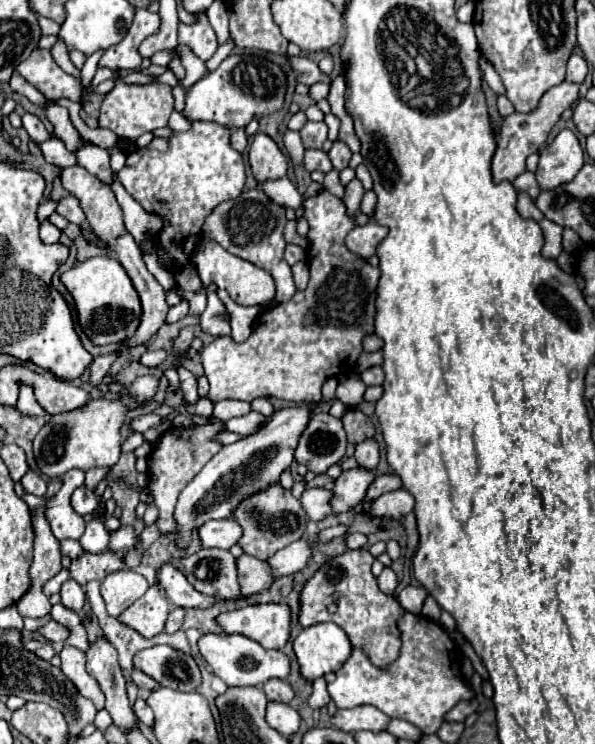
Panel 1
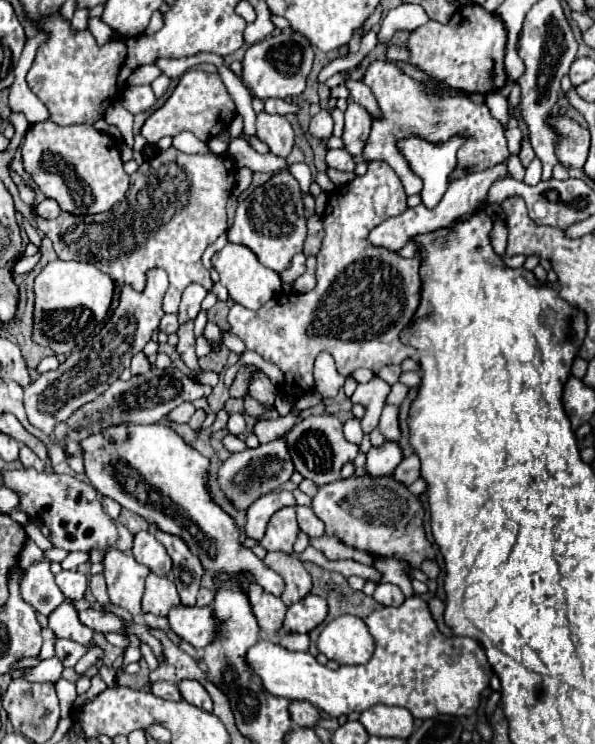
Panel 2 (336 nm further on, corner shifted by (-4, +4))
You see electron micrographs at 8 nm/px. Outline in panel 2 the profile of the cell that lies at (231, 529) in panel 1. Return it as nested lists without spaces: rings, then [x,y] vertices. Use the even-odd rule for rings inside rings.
[[[279,490],[279,492],[269,492],[261,498],[257,498],[249,508],[247,508],[247,526],[245,532],[249,538],[261,540],[267,528],[267,522],[271,520],[271,516],[285,508],[285,506],[295,506],[295,498],[291,492],[287,490]]]

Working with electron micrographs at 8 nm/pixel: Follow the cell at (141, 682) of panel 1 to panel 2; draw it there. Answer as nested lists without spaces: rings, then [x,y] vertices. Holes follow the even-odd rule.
[[[157,682],[157,684],[151,684],[151,692],[163,700],[181,700],[181,692],[175,684],[169,684],[169,682]]]

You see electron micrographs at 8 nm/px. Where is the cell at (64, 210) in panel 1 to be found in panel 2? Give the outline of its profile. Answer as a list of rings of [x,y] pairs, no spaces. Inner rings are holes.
[[[47,198],[41,204],[37,204],[35,214],[41,216],[41,218],[45,218],[45,220],[53,220],[53,218],[57,218],[61,214],[61,208],[59,208],[59,204],[55,200],[49,200]]]

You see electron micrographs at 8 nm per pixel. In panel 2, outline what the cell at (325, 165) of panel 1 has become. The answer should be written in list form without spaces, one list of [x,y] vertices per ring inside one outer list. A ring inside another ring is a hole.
[[[327,150],[327,164],[329,164],[329,168],[345,170],[345,172],[353,172],[353,168],[355,168],[353,156],[345,150]]]

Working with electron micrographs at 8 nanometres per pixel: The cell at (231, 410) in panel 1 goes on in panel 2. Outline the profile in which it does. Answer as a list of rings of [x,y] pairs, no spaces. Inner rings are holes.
[[[233,414],[233,416],[229,418],[229,422],[227,422],[227,430],[229,430],[231,434],[235,434],[235,436],[243,434],[243,432],[247,430],[247,424],[245,424],[243,414]]]

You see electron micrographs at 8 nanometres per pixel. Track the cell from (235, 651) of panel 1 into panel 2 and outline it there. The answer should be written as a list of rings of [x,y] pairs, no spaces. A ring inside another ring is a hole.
[[[421,596],[407,598],[397,608],[381,608],[375,610],[371,616],[365,618],[365,624],[375,638],[375,652],[373,658],[367,664],[361,666],[339,666],[337,670],[329,670],[327,666],[319,664],[315,656],[309,652],[289,652],[269,640],[259,640],[253,648],[247,652],[247,664],[249,668],[261,676],[263,686],[269,694],[281,696],[287,700],[305,700],[311,702],[315,708],[327,712],[329,716],[341,716],[351,712],[365,712],[375,704],[385,706],[401,706],[411,710],[415,718],[427,720],[437,714],[451,714],[451,716],[471,716],[477,712],[481,702],[481,692],[489,686],[489,680],[493,676],[493,668],[487,662],[487,656],[483,648],[465,636],[453,636],[445,638],[439,630],[435,620],[431,618],[429,606]]]

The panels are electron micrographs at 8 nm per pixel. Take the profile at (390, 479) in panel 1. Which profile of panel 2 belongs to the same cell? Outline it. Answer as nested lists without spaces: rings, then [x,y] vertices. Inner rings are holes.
[[[413,454],[413,456],[409,456],[409,458],[403,458],[403,462],[395,468],[393,476],[395,476],[399,482],[403,482],[403,484],[411,486],[411,484],[421,476],[419,456],[417,456],[417,454]]]

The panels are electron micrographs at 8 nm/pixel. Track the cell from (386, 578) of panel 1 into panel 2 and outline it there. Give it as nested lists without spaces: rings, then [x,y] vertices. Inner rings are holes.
[[[379,584],[373,598],[381,604],[381,606],[401,606],[405,596],[399,590],[399,586],[395,584]]]

